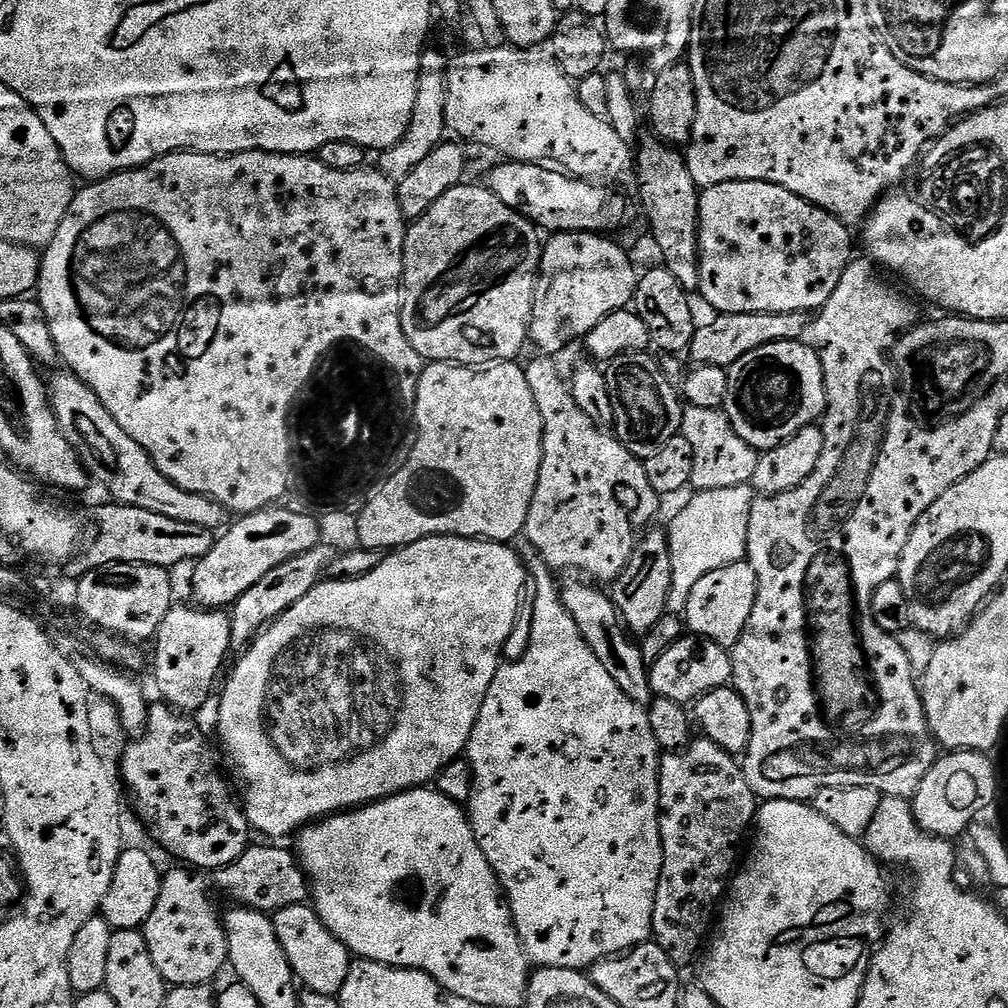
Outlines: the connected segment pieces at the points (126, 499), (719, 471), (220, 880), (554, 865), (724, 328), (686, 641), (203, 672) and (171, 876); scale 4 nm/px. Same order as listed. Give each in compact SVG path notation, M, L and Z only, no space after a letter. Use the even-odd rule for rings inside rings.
M71 374L63 375L54 377L52 384L50 380L52 413L56 416L56 421L66 442L70 442L80 463L84 465L84 471L93 481L100 480L101 486L112 495L109 497L115 503L125 504L131 508L150 510L154 514L163 514L166 518L174 518L177 522L206 526L206 530L213 533L223 529L229 523L228 509L222 507L217 500L211 500L202 494L194 494L190 490L182 490L177 484L170 482L170 478L166 478L162 474L162 470L158 470L158 466L154 466L150 454L146 454L146 450L142 446L138 446L138 442L134 442L134 438L130 438L130 434L126 434L126 430L122 430L122 426L118 426L118 422L114 422L110 410L106 410L106 406L102 406L98 394L94 394L94 390L90 390L78 377Z
M688 404L680 423L680 435L690 442L694 450L694 474L691 487L696 492L706 490L726 490L726 486L747 484L752 479L758 453L742 438L738 438L738 430L730 422L730 418L721 409Z
M249 846L229 868L219 869L215 873L217 886L229 892L236 899L233 901L255 912L275 914L286 906L305 903L310 896L310 885L297 857L280 848L284 846L272 847L276 848Z
M532 558L526 564L529 577L536 580L536 597L532 600L532 621L528 624L528 645L524 648L520 660L516 660L513 664L508 662L501 663L500 669L494 674L494 682L490 682L490 690L486 690L486 698L482 702L482 710L478 714L478 722L474 722L474 730L470 734L470 742L466 749L466 759L472 768L472 792L466 801L466 815L468 821L472 823L474 830L474 838L478 842L478 846L482 846L482 854L486 854L486 862L490 862L490 866L494 870L494 874L500 880L501 886L504 888L508 898L508 905L512 911L512 917L516 923L516 929L520 935L520 941L524 947L524 953L528 956L529 961L533 965L541 968L575 968L577 970L591 969L593 964L598 964L602 960L608 959L610 956L623 954L630 948L636 948L640 944L649 943L652 936L652 915L654 914L654 898L658 890L658 882L660 881L660 871L664 865L664 851L662 850L662 838L660 837L660 758L662 749L660 743L654 738L654 730L650 730L650 718L646 711L645 705L636 704L622 692L622 686L618 686L618 682L614 682L614 678L610 678L610 673L606 671L606 666L602 666L602 662L598 662L598 658L594 658L594 650L590 650L588 643L582 638L582 634L578 630L578 626L574 622L574 618L570 618L570 610L566 610L564 598L561 589L556 589L556 580L553 569L549 568L543 560Z
M759 312L758 314L716 314L709 324L701 323L692 339L690 357L693 365L713 364L728 369L738 358L774 342L799 340L809 331L810 316L806 312Z
M691 634L682 635L648 669L648 685L653 693L685 706L699 700L710 690L725 687L731 679L732 657L729 649Z
M180 602L173 603L154 637L156 657L152 660L152 676L160 691L159 699L181 714L196 714L211 696L213 699L214 689L225 671L224 659L228 652L233 651L229 613L224 610L205 610L200 606L191 607L187 608Z
M180 868L163 873L158 902L142 931L146 946L150 946L150 958L154 958L164 981L172 986L208 984L228 964L228 935L224 933L221 909L216 909L208 897L207 886L191 876L196 874Z

